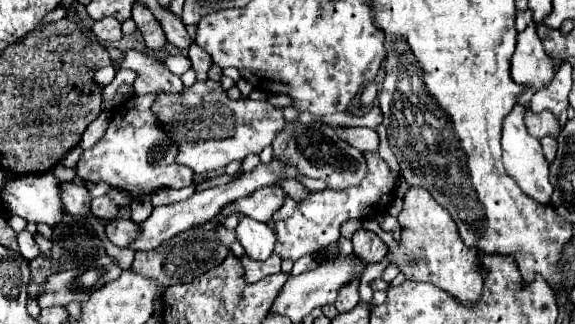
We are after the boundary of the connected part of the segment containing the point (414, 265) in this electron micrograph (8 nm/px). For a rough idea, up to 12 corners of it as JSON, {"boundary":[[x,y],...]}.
{"boundary":[[412,186],[392,264],[414,282],[430,282],[464,306],[482,296],[478,254],[448,210]]}

